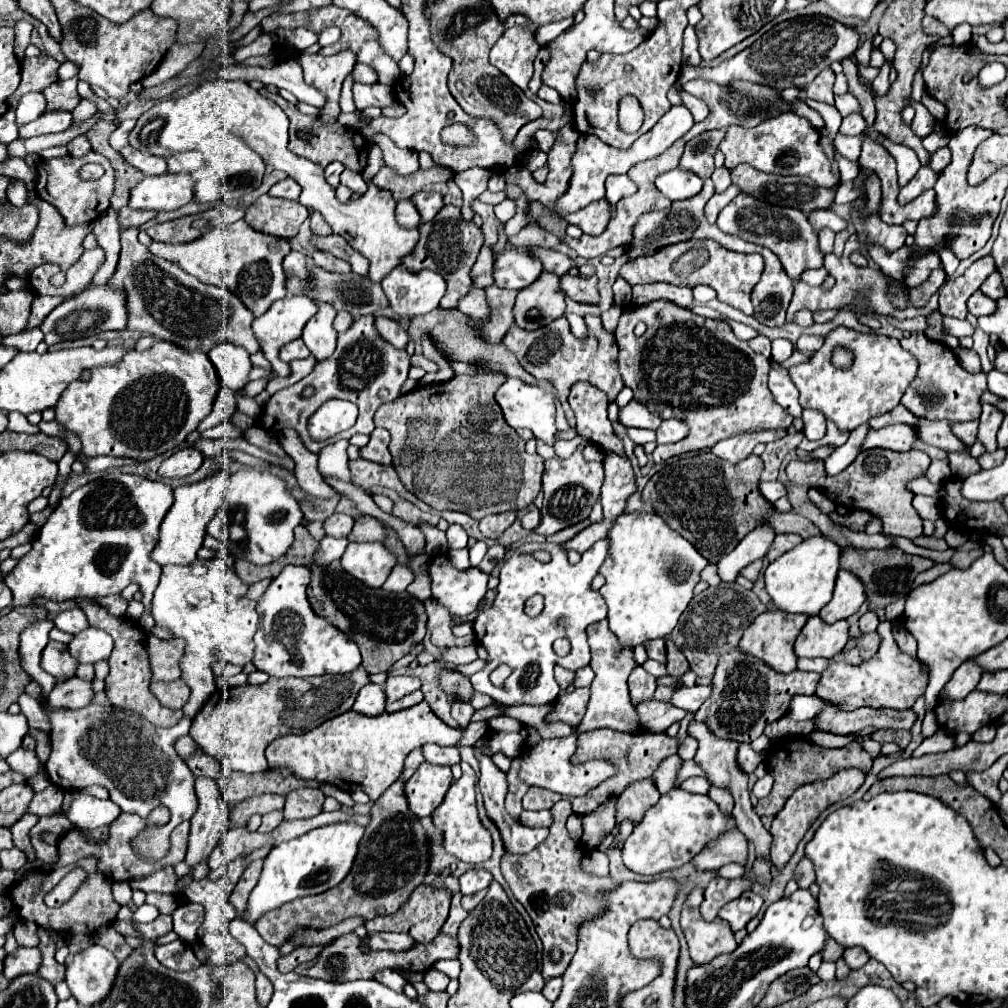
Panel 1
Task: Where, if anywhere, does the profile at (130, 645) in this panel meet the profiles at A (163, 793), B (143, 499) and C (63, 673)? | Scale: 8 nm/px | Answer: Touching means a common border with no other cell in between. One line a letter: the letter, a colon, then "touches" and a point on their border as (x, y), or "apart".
A: touches (147, 719)
B: touches (84, 598)
C: apart

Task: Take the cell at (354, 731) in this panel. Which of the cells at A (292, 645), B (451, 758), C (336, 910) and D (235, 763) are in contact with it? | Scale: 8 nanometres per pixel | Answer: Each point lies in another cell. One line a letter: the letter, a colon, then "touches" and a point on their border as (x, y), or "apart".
A: apart
B: touches (437, 744)
C: touches (387, 788)
D: touches (299, 734)

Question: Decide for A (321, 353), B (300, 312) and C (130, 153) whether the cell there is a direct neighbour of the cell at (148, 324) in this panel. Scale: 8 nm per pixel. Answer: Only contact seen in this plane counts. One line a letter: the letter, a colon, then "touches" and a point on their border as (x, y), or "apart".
A: apart
B: touches (255, 334)
C: apart

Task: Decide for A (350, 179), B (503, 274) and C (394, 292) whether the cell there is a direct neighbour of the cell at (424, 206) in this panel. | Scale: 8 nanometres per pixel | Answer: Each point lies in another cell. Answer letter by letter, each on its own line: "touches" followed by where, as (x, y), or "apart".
A: apart
B: apart
C: apart

